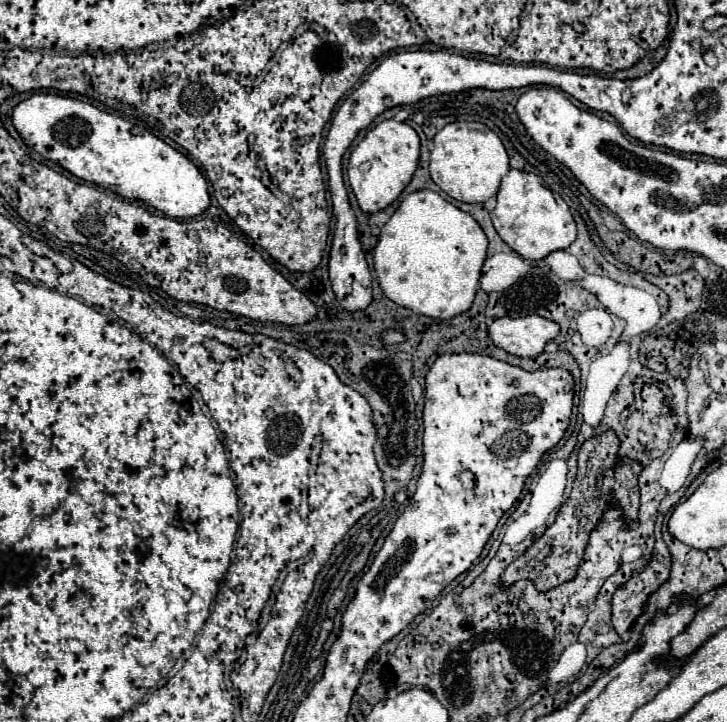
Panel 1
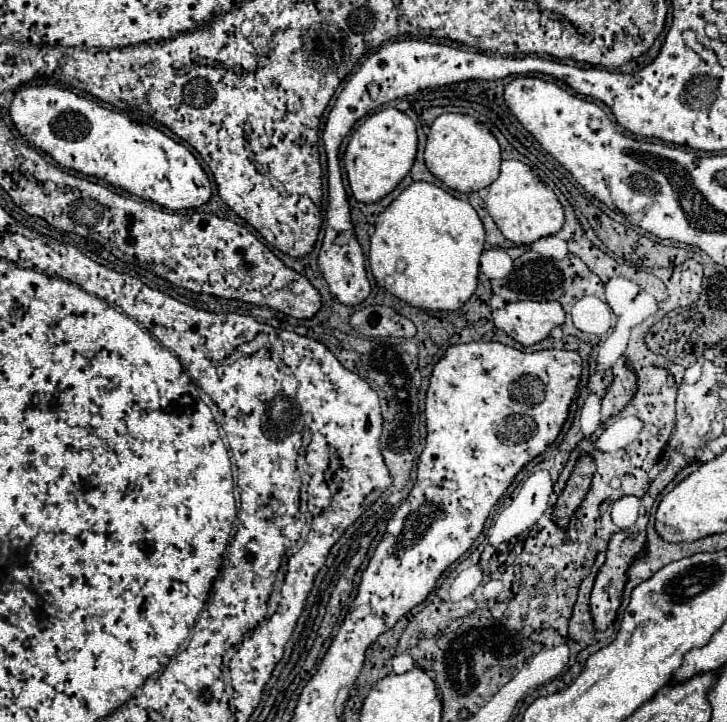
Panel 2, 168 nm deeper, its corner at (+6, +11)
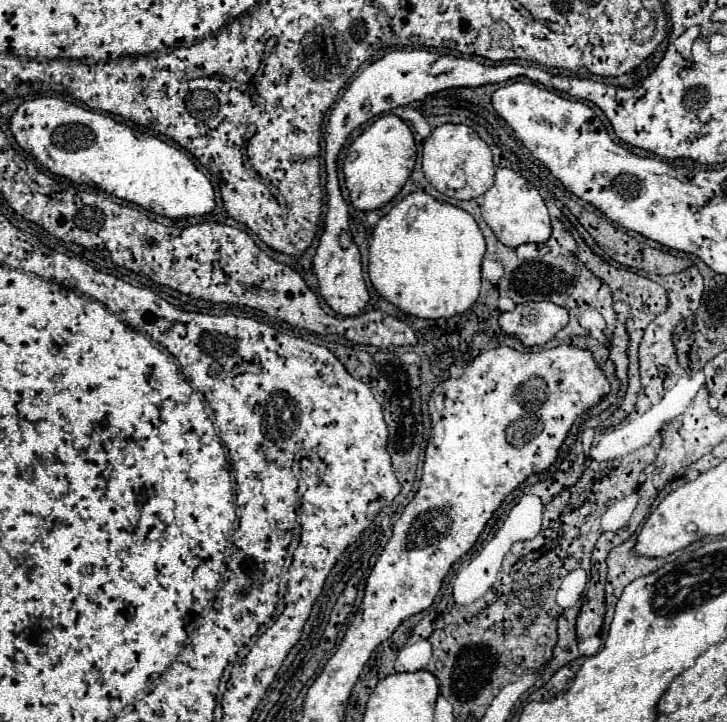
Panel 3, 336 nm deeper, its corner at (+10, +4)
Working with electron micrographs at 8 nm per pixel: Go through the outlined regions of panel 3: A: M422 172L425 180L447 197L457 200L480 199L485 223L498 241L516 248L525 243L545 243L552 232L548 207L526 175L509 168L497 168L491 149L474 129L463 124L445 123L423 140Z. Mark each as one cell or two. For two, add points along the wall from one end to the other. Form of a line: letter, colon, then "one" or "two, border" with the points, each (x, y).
A: two, border (497, 168), (494, 172), (493, 183), (480, 199)

